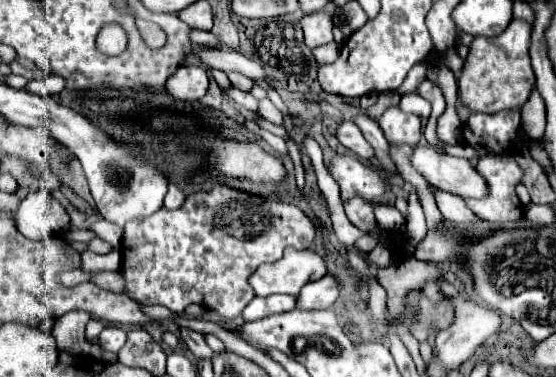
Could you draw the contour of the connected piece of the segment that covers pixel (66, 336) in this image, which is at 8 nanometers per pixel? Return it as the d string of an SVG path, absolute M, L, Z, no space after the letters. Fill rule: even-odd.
M71 310L57 318L53 336L57 340L59 350L67 350L71 354L85 354L93 358L101 358L101 348L93 346L85 340L85 324L89 322L89 312Z

